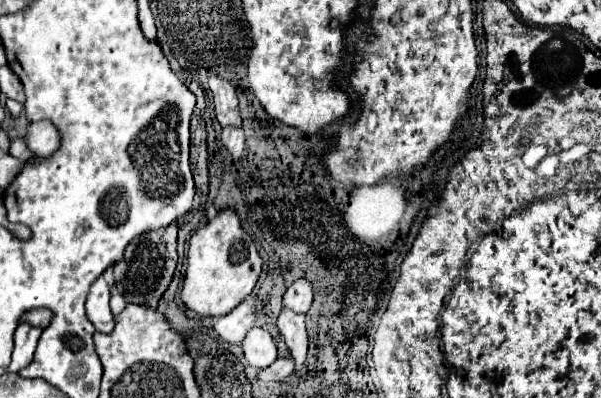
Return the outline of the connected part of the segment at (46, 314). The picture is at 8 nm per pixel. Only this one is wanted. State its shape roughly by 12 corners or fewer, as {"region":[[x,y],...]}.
{"region":[[31,309],[21,317],[35,327],[47,327],[53,313]]}

